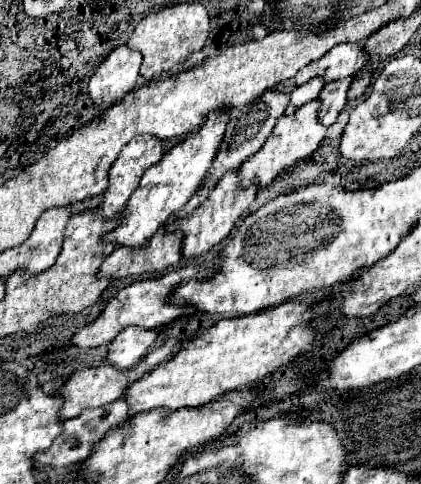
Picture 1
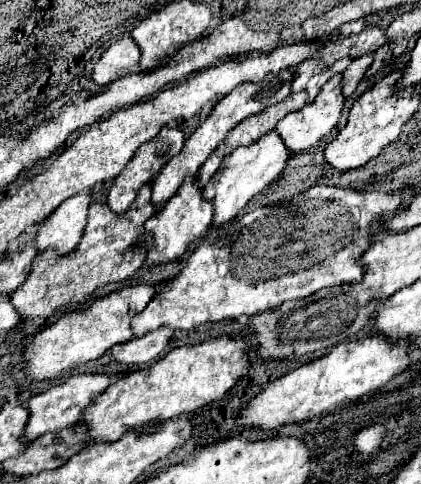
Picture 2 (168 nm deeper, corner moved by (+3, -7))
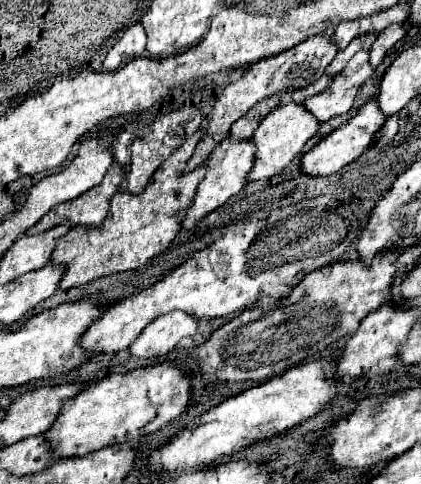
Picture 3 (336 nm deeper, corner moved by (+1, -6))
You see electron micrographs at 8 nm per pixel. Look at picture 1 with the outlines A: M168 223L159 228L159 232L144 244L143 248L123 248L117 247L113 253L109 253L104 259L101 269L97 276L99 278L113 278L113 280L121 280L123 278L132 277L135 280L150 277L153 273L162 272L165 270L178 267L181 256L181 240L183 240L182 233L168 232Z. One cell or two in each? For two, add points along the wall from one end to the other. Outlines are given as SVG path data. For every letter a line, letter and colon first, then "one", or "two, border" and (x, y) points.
A: one

